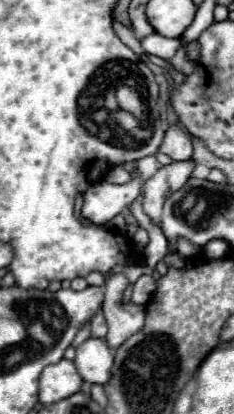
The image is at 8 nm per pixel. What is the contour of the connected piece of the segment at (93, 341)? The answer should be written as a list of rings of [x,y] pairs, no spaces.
[[[88,337],[76,347],[74,363],[84,381],[104,385],[110,379],[110,365],[114,363],[114,355],[104,339]]]

